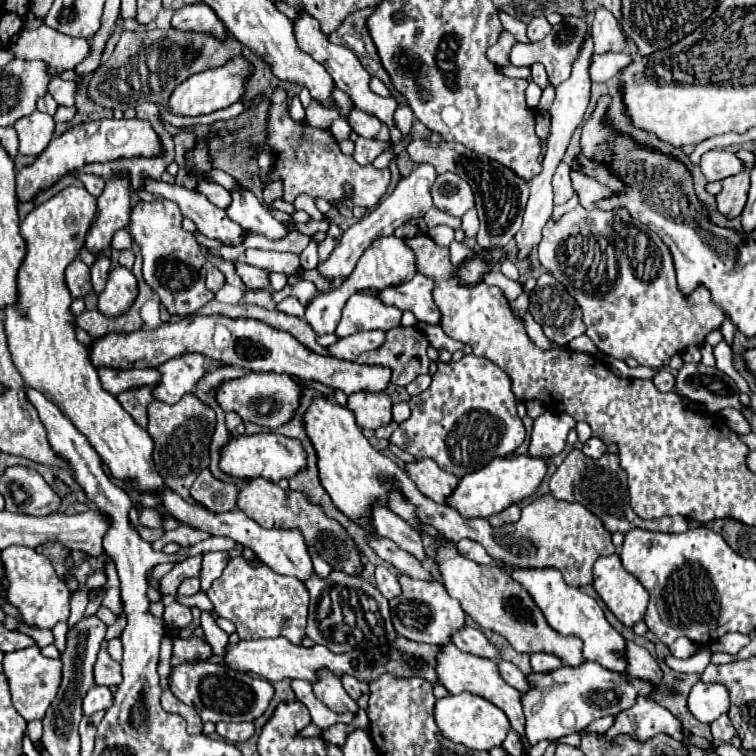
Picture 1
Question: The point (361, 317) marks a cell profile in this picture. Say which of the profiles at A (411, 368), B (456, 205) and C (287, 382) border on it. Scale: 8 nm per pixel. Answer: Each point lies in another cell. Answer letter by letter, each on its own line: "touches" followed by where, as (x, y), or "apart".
A: touches (392, 328)
B: apart
C: apart

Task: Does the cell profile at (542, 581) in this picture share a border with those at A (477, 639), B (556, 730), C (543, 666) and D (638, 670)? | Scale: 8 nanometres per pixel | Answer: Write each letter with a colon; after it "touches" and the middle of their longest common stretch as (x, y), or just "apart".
A: apart
B: touches (604, 666)
C: apart
D: touches (624, 656)

